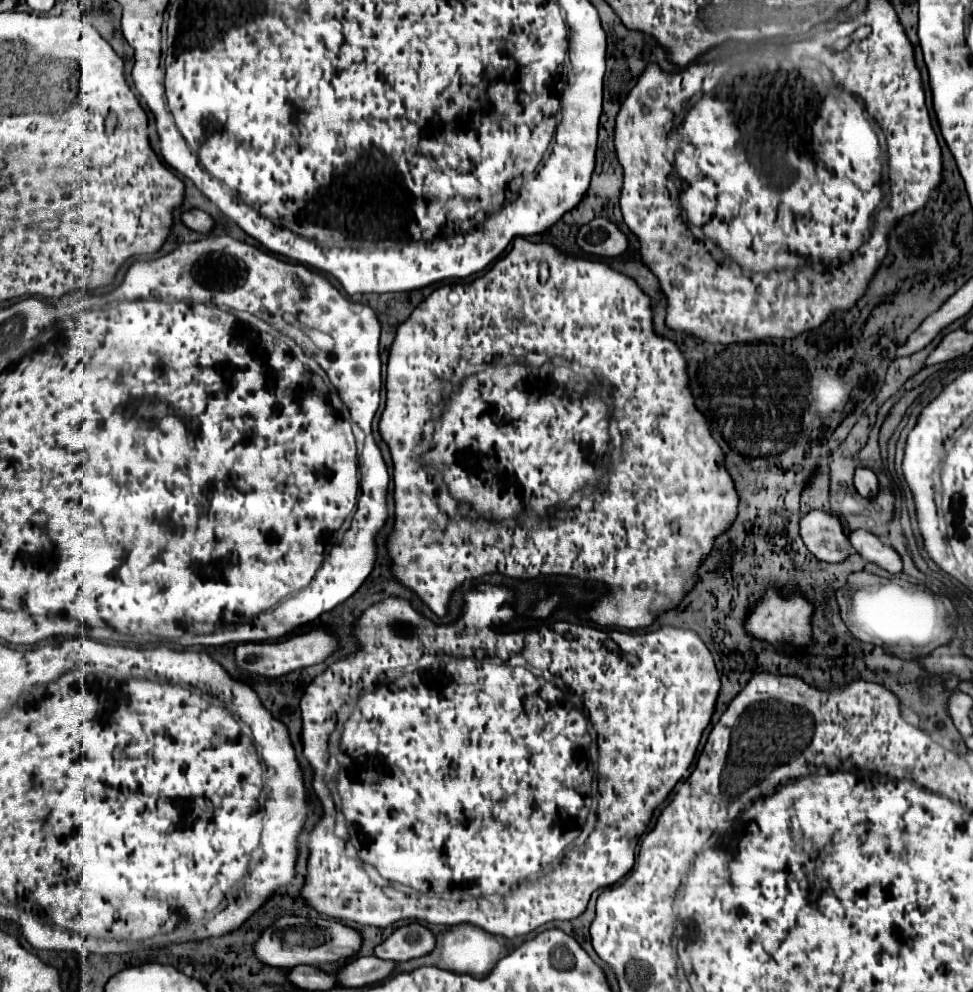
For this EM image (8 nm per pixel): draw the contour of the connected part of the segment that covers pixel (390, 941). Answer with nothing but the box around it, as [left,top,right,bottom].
[374,923,434,963]

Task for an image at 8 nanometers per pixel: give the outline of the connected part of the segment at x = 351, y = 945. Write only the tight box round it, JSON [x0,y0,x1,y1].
[254,917,360,969]

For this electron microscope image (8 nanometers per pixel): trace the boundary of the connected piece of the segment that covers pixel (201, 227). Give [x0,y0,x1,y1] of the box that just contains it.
[182,209,214,231]

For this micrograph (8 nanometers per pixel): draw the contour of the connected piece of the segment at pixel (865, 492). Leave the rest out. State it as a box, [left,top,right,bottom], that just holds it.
[854,467,878,499]

